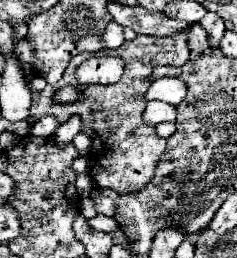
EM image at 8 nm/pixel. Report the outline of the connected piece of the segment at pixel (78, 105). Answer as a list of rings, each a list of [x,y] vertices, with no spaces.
[[[179,32],[179,34],[169,36],[169,38],[137,36],[133,42],[125,42],[121,48],[117,48],[117,50],[105,50],[103,54],[121,56],[121,58],[125,60],[125,74],[123,74],[123,80],[121,80],[121,82],[111,84],[111,86],[87,86],[87,88],[83,90],[83,98],[81,98],[81,100],[77,100],[77,102],[73,102],[73,104],[55,104],[55,102],[53,102],[55,90],[57,90],[61,84],[67,84],[67,82],[71,82],[71,80],[77,80],[77,78],[75,78],[75,68],[77,68],[81,62],[85,62],[89,56],[93,56],[93,54],[89,54],[89,52],[81,52],[81,54],[77,54],[77,56],[71,60],[71,64],[67,66],[63,78],[61,78],[57,84],[47,84],[45,90],[41,90],[41,92],[31,90],[29,124],[35,124],[35,122],[41,120],[43,116],[55,116],[55,118],[59,120],[59,124],[63,124],[63,122],[67,122],[69,116],[79,114],[79,118],[81,118],[81,132],[87,134],[87,136],[91,136],[91,132],[95,132],[95,138],[91,138],[93,144],[91,144],[89,156],[87,156],[87,160],[89,160],[89,172],[87,172],[87,174],[91,174],[91,178],[95,178],[95,182],[97,182],[99,186],[111,188],[111,190],[115,190],[115,192],[119,192],[119,194],[137,192],[142,190],[148,184],[149,180],[151,180],[151,176],[153,176],[153,172],[155,172],[155,166],[157,166],[161,154],[165,152],[165,140],[157,136],[155,126],[143,122],[143,112],[145,112],[148,103],[144,96],[151,86],[151,80],[149,80],[149,78],[151,78],[151,72],[153,72],[155,66],[183,66],[183,64],[189,60],[187,32]]]

